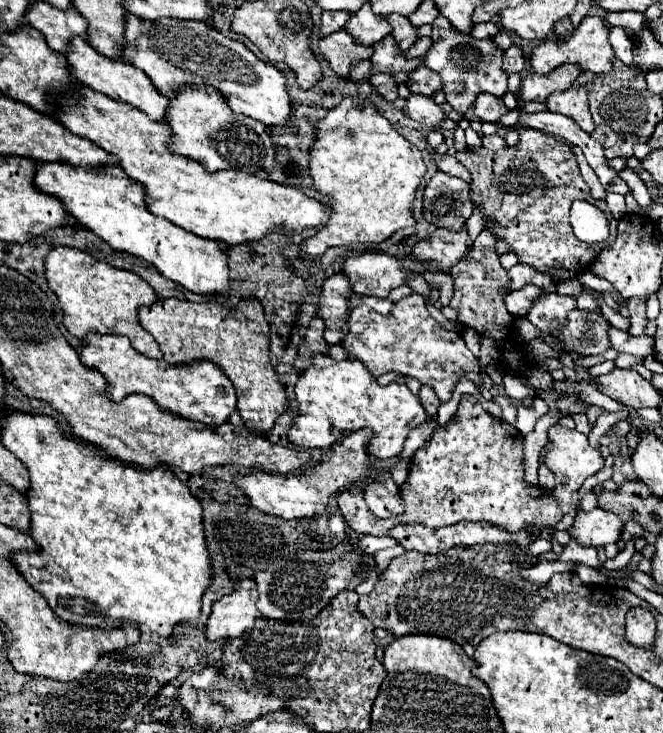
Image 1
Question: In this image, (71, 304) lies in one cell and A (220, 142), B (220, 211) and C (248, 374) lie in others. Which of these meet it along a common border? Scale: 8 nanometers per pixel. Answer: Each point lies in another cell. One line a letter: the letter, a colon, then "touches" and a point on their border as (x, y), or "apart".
A: apart
B: apart
C: touches (146, 330)

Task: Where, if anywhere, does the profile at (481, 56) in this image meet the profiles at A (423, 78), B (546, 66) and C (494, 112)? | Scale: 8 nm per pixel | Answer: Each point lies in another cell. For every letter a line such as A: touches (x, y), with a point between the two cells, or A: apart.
A: touches (435, 72)
B: apart
C: touches (479, 94)

